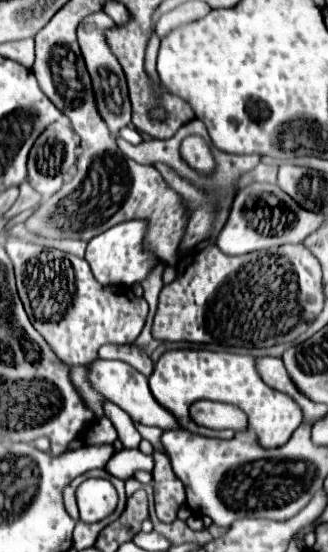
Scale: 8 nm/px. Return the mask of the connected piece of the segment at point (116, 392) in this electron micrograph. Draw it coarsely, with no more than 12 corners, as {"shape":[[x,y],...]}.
{"shape":[[96,358],[88,380],[134,422],[178,428],[130,364]]}

